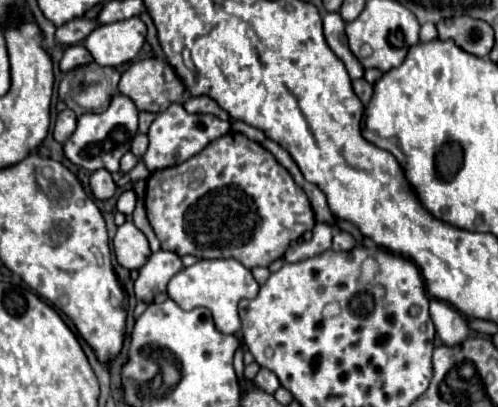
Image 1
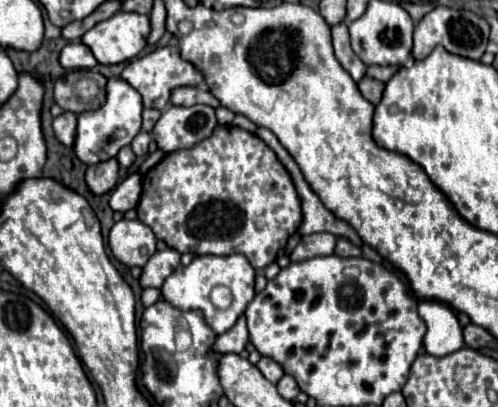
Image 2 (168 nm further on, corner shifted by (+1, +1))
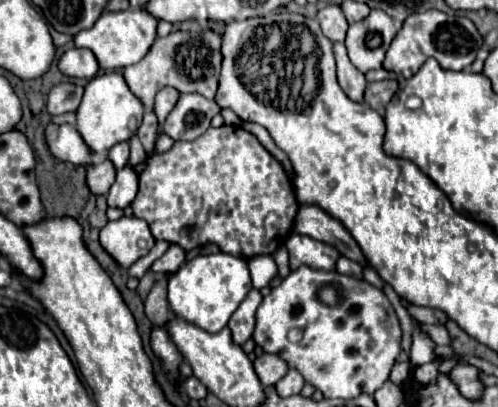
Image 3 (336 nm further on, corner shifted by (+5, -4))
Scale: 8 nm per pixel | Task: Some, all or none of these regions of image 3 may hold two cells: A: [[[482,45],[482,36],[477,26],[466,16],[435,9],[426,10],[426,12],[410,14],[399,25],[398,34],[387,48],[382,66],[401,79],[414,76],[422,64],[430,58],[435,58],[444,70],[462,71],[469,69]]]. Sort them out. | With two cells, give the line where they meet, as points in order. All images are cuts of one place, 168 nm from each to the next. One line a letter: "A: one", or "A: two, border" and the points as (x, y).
A: one

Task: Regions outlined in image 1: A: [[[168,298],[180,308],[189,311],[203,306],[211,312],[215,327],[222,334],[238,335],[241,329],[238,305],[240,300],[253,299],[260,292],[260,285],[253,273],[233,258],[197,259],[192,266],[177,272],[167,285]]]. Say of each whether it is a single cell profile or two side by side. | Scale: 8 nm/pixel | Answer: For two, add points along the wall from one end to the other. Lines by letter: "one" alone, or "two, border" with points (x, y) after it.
A: one

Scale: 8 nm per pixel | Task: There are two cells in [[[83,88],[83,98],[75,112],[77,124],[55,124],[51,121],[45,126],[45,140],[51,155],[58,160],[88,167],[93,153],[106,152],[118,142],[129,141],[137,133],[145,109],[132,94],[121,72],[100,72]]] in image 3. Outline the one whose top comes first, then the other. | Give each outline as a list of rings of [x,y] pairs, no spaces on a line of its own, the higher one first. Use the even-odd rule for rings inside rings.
[[[118,71],[100,72],[86,84],[76,109],[77,129],[92,153],[106,152],[118,142],[127,142],[137,133],[145,113],[142,102],[132,94],[124,75]]]
[[[51,121],[45,126],[45,140],[51,155],[60,161],[85,167],[92,163],[93,153],[78,132],[77,125]]]

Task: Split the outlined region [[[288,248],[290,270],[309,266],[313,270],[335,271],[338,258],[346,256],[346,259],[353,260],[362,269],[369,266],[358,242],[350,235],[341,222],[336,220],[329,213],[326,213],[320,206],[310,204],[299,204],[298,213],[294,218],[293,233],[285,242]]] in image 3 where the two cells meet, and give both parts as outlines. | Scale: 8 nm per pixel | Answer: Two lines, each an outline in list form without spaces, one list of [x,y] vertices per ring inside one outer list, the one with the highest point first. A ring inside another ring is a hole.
[[[299,204],[298,213],[294,218],[293,233],[310,236],[310,238],[331,244],[338,249],[341,256],[353,260],[362,269],[369,266],[369,261],[366,260],[358,242],[354,240],[350,232],[320,206]]]
[[[292,233],[285,242],[288,248],[290,270],[309,266],[313,270],[335,271],[340,252],[331,244],[297,233]]]

